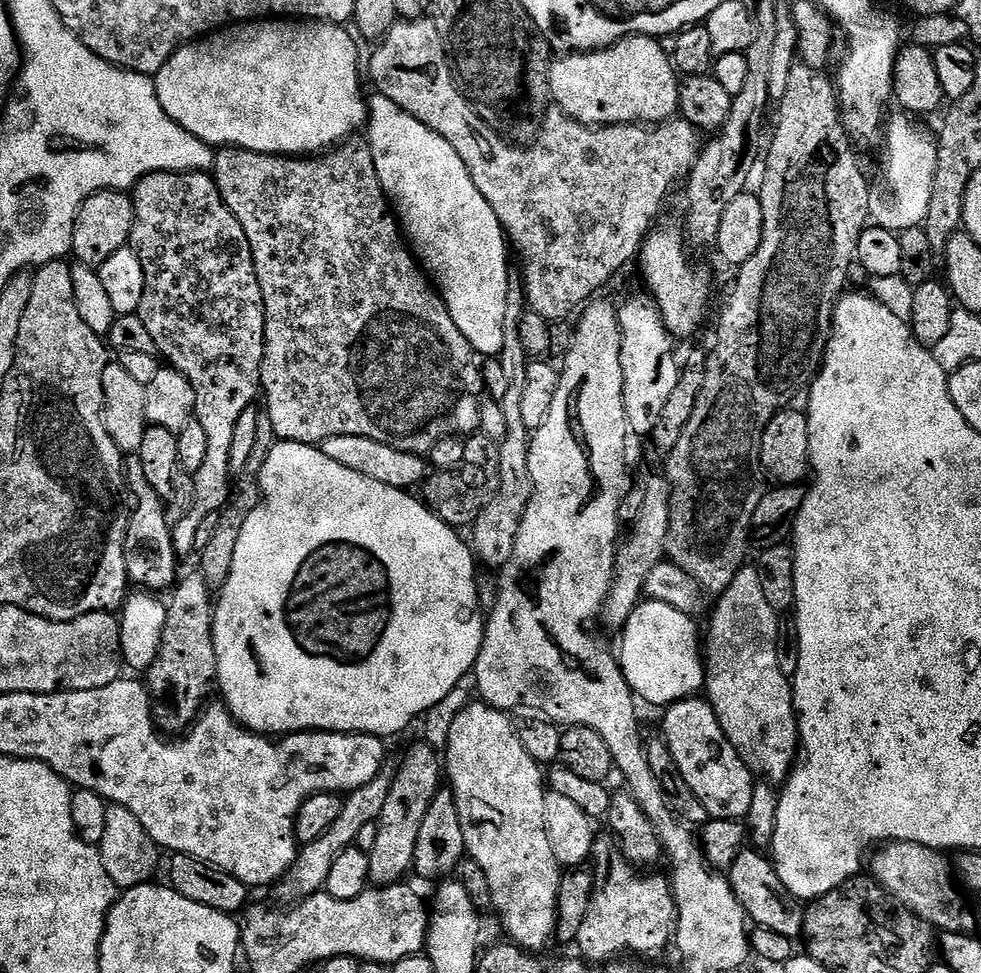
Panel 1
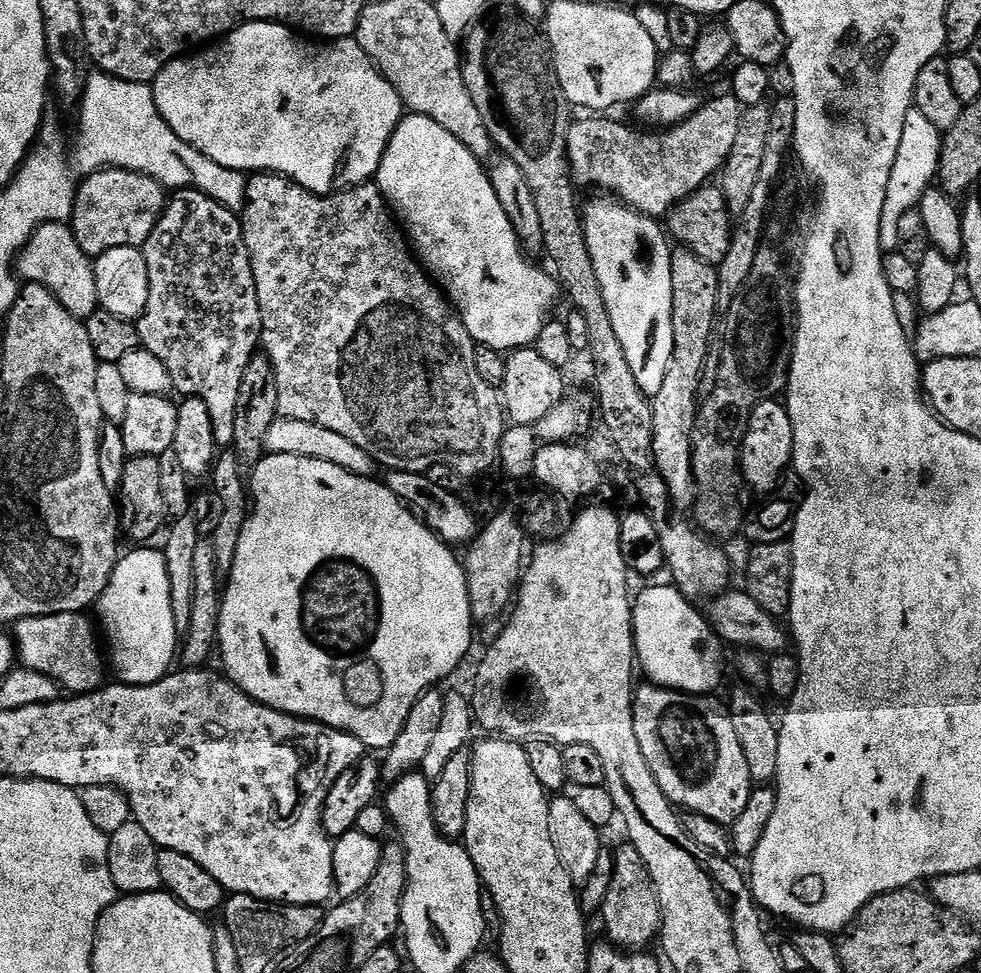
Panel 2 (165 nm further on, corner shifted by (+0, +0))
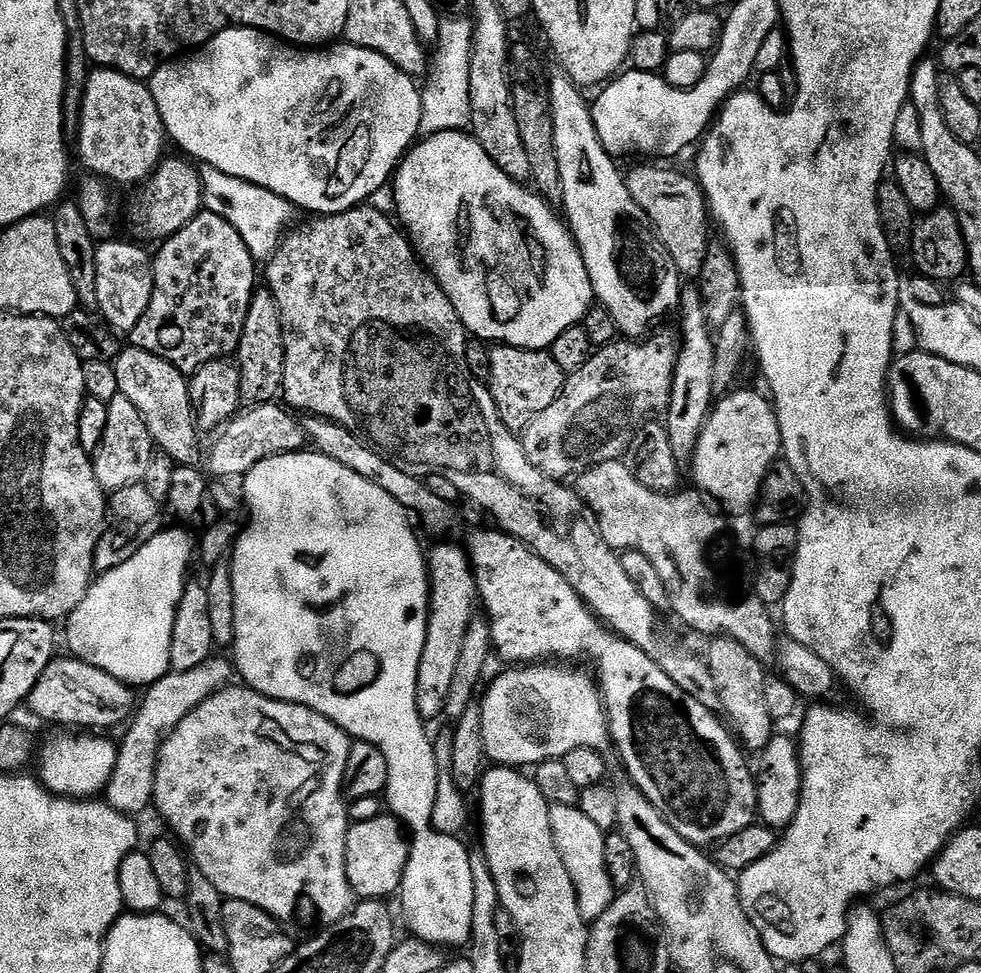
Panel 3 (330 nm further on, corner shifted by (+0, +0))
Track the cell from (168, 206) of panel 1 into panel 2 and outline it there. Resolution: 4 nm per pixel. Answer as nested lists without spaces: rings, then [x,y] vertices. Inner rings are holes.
[[[196,188],[173,191],[167,197],[158,226],[154,226],[142,251],[150,290],[144,313],[135,321],[140,343],[166,366],[172,387],[177,393],[181,392],[181,397],[206,402],[210,412],[228,412],[228,436],[234,438],[232,408],[238,410],[242,374],[246,374],[246,366],[250,366],[262,344],[262,314],[241,217]]]

